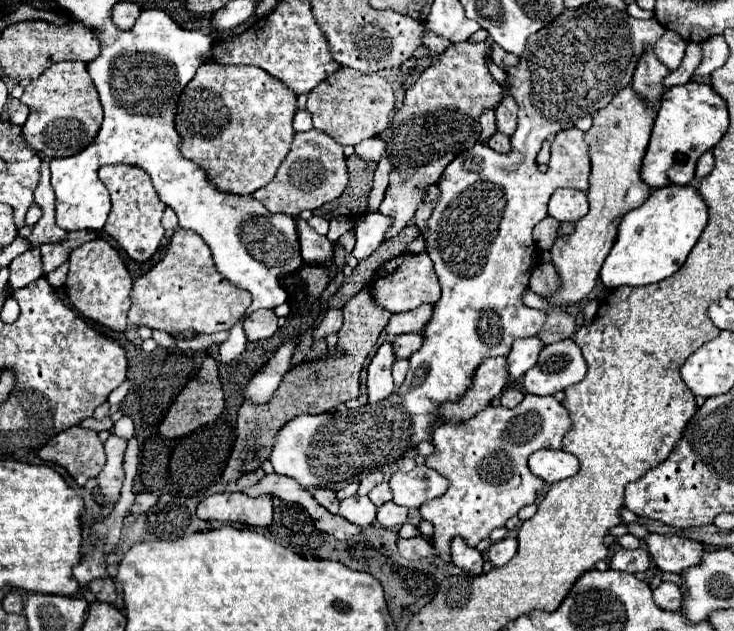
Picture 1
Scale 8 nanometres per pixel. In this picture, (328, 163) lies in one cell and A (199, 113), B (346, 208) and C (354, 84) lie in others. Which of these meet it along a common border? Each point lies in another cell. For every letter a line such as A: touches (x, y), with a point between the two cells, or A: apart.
A: touches (279, 165)
B: touches (343, 189)
C: touches (329, 135)

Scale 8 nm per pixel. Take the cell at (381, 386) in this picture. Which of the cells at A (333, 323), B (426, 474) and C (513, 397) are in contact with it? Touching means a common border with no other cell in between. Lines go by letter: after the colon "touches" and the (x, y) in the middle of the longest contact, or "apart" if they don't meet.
A: apart
B: apart
C: apart

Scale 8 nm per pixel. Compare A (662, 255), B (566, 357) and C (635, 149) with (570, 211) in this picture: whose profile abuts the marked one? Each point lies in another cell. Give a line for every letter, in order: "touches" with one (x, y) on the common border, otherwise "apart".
A: apart
B: apart
C: touches (588, 208)

